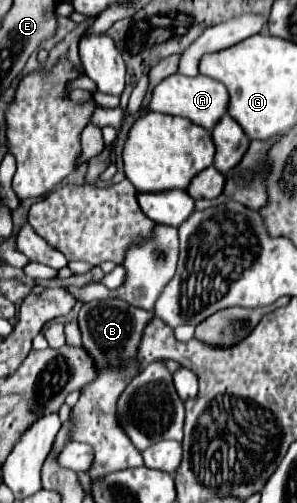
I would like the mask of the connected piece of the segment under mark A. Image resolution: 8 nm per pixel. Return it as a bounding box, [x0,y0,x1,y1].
[150,74,230,130]

